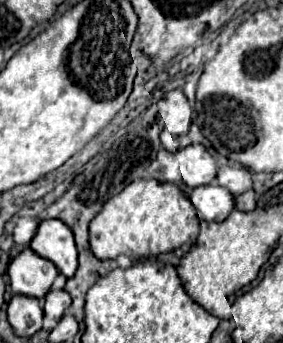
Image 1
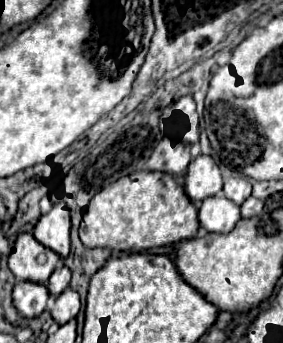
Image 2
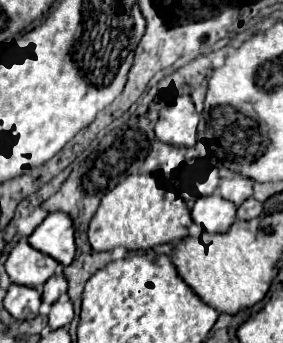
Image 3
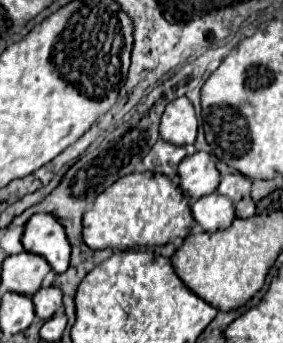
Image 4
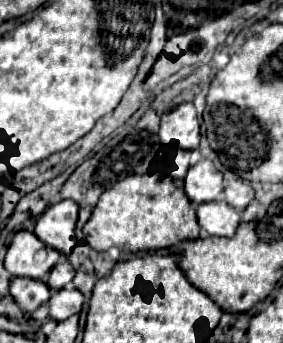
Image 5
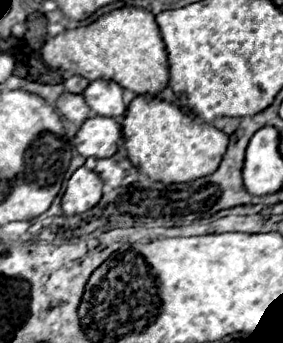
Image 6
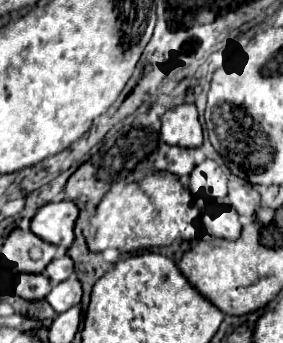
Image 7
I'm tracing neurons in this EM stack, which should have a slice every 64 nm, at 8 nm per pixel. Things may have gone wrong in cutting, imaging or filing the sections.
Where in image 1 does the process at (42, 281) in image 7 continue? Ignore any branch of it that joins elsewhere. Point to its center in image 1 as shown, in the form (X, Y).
(25, 314)

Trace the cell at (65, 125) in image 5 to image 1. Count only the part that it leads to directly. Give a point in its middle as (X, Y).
(55, 95)

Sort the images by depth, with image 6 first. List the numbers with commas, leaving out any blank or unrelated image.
6, 4, 1, 3, 2, 5, 7

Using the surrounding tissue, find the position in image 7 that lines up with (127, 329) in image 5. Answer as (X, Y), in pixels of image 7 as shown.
(122, 325)

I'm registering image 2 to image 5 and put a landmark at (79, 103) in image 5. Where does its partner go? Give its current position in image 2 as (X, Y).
(79, 104)

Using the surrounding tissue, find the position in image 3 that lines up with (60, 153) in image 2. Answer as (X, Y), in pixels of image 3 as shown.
(59, 153)

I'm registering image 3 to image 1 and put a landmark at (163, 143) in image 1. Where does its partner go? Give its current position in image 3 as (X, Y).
(158, 134)

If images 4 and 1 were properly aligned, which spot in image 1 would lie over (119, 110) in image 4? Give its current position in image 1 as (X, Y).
(123, 118)

